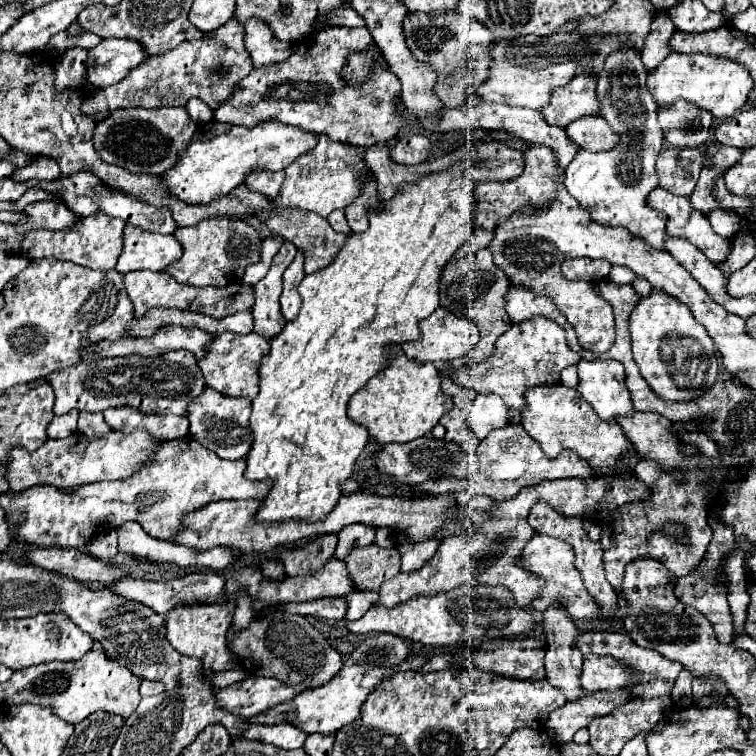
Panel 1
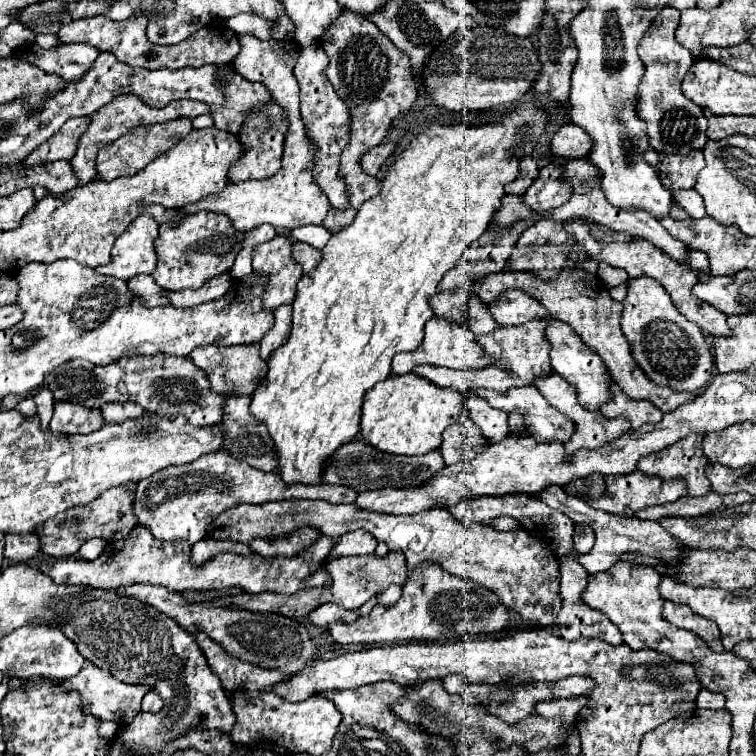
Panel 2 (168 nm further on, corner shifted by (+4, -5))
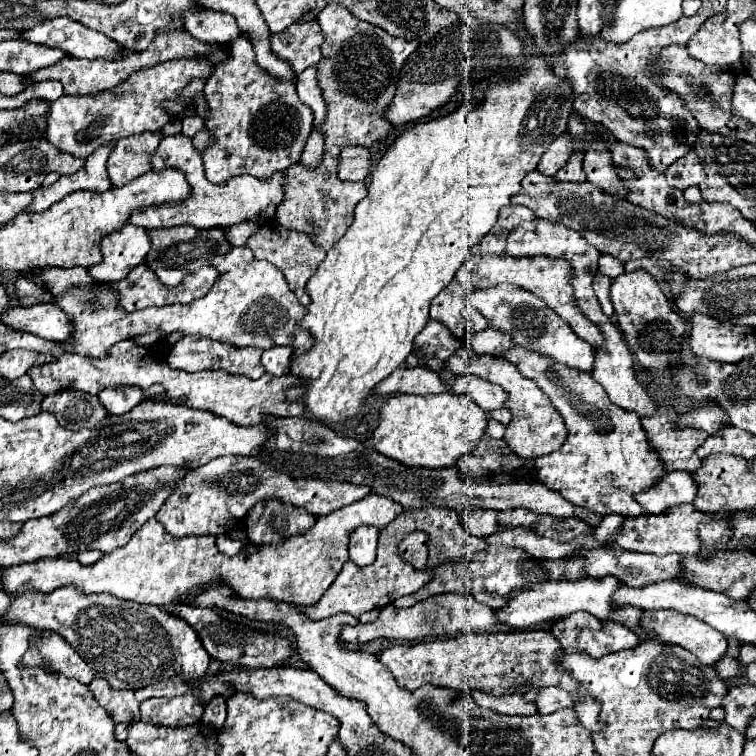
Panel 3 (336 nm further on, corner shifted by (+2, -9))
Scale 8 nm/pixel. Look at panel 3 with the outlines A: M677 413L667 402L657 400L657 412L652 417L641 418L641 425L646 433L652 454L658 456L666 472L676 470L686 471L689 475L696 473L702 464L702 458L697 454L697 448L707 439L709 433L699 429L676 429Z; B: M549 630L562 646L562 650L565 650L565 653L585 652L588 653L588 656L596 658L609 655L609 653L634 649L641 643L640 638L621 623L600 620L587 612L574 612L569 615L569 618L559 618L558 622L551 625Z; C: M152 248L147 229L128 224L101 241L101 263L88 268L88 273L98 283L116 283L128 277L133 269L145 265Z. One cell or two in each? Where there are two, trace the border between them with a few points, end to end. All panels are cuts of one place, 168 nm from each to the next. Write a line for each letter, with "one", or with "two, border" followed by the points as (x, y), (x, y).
A: one
B: one
C: one

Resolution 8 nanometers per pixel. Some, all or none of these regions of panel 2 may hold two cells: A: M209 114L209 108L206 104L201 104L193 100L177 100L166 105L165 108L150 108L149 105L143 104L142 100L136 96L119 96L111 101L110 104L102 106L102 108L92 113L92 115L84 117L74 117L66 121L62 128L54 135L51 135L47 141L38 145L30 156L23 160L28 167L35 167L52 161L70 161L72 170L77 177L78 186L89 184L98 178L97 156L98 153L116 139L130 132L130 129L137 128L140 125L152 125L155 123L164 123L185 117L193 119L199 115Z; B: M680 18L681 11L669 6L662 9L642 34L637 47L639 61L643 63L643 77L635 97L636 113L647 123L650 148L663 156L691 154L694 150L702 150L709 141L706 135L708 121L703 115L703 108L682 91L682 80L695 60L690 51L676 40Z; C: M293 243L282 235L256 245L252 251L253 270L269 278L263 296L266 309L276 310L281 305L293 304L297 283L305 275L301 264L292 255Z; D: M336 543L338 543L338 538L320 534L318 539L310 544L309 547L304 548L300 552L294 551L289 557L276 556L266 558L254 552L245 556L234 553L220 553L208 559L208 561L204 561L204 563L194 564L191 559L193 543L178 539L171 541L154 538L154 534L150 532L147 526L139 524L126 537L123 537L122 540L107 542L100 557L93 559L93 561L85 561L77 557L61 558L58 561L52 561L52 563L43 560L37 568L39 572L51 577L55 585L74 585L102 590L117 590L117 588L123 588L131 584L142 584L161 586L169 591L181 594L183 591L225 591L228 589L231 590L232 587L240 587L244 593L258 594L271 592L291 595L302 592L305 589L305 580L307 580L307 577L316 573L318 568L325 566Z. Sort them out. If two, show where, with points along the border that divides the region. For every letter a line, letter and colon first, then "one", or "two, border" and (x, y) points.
A: two, border (90, 116), (90, 124), (77, 142), (76, 150), (70, 160)
B: one
C: one
D: one

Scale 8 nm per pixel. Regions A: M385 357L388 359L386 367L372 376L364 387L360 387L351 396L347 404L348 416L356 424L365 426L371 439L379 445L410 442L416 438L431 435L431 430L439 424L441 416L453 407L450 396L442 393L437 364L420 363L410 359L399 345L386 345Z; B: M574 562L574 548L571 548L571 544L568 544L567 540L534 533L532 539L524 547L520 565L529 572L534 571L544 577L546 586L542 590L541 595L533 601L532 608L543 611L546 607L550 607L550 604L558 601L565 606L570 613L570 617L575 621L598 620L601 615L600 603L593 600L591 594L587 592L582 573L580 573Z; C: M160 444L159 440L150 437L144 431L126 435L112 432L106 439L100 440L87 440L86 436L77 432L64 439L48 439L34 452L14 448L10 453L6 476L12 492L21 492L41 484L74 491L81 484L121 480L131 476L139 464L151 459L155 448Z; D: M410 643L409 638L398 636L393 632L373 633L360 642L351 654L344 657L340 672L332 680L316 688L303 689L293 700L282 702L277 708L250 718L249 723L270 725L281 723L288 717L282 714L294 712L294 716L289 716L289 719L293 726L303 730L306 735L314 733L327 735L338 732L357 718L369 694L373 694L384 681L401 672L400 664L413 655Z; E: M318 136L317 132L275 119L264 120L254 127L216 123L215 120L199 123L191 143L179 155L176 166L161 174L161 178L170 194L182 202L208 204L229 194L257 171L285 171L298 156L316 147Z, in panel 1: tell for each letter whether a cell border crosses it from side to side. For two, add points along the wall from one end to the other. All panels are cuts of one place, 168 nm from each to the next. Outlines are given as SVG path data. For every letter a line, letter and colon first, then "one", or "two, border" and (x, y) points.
A: one
B: one
C: one
D: one
E: one

